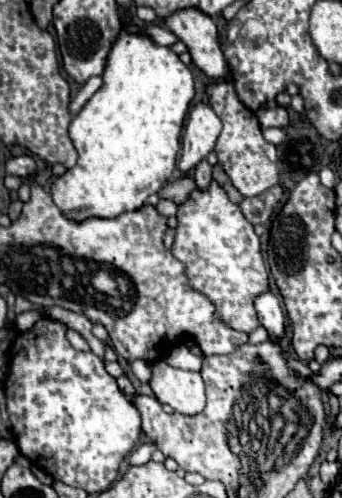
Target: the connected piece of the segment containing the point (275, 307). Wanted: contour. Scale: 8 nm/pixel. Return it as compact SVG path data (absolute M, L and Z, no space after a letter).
M268 291L258 295L254 305L258 311L260 325L270 333L272 339L282 339L286 335L286 329L284 329L284 313L278 299Z

